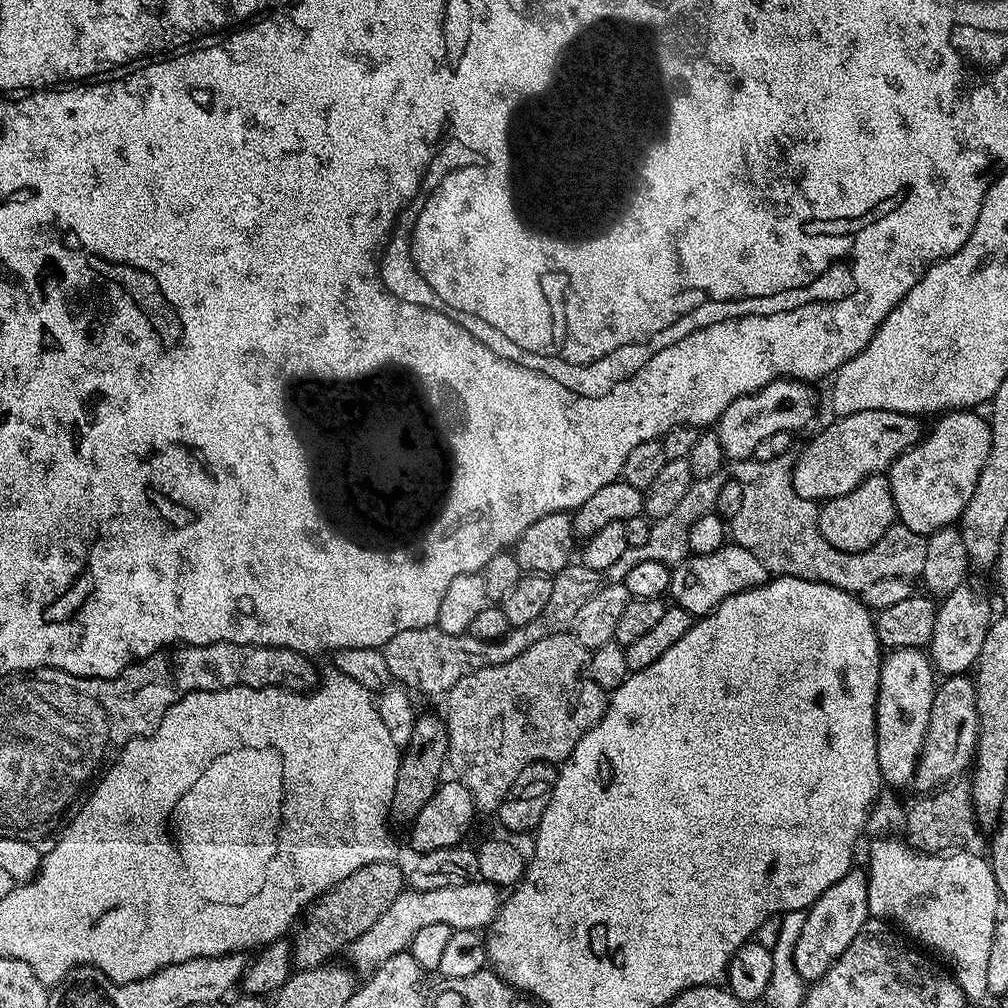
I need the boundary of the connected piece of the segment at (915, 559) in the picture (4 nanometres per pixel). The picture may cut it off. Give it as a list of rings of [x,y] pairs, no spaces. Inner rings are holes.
[[[786,455],[770,462],[749,458],[731,465],[731,479],[737,480],[744,491],[744,510],[738,517],[738,524],[752,535],[752,553],[762,566],[766,566],[769,574],[829,584],[853,594],[859,594],[863,588],[870,586],[870,582],[878,582],[878,578],[919,577],[926,562],[926,539],[902,523],[893,524],[886,534],[882,534],[879,542],[865,552],[843,552],[830,546],[820,533],[817,501],[802,498],[794,490],[793,463],[793,457]]]

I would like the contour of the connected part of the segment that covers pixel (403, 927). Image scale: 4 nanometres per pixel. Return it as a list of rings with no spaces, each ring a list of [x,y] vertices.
[[[478,879],[466,886],[446,886],[443,890],[422,890],[413,892],[405,890],[390,902],[390,910],[366,930],[366,934],[348,943],[346,949],[347,963],[357,973],[371,974],[390,958],[405,951],[411,945],[414,934],[426,926],[434,926],[434,922],[442,922],[442,926],[450,926],[454,930],[484,930],[500,912],[502,903],[501,889],[488,881]]]

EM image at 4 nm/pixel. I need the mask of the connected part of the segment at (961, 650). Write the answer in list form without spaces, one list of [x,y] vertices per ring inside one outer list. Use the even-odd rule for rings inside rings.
[[[971,583],[958,586],[948,596],[939,601],[934,618],[934,634],[926,646],[933,669],[941,677],[962,676],[971,673],[976,667],[978,650],[982,650],[982,641],[986,638],[986,630],[992,625],[994,611],[988,600]]]

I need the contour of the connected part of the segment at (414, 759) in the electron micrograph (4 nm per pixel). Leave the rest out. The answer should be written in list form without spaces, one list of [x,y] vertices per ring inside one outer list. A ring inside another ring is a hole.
[[[417,715],[416,725],[414,726],[414,734],[410,738],[407,748],[403,749],[400,765],[398,766],[398,782],[394,782],[394,798],[392,799],[391,819],[396,820],[403,826],[411,825],[414,818],[418,818],[418,810],[422,810],[422,806],[426,806],[426,802],[430,802],[430,798],[434,794],[434,790],[439,788],[442,783],[442,775],[440,771],[445,771],[446,761],[448,758],[448,726],[443,719],[440,720],[436,716]]]

